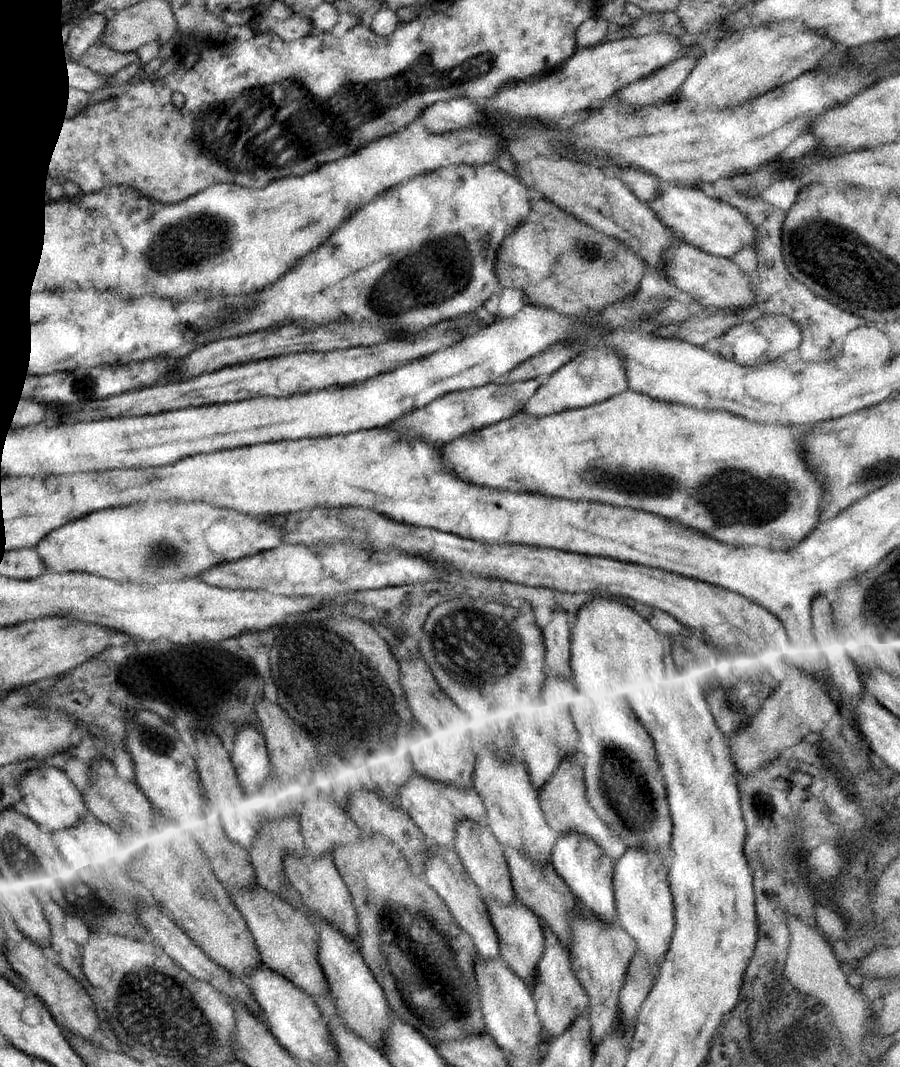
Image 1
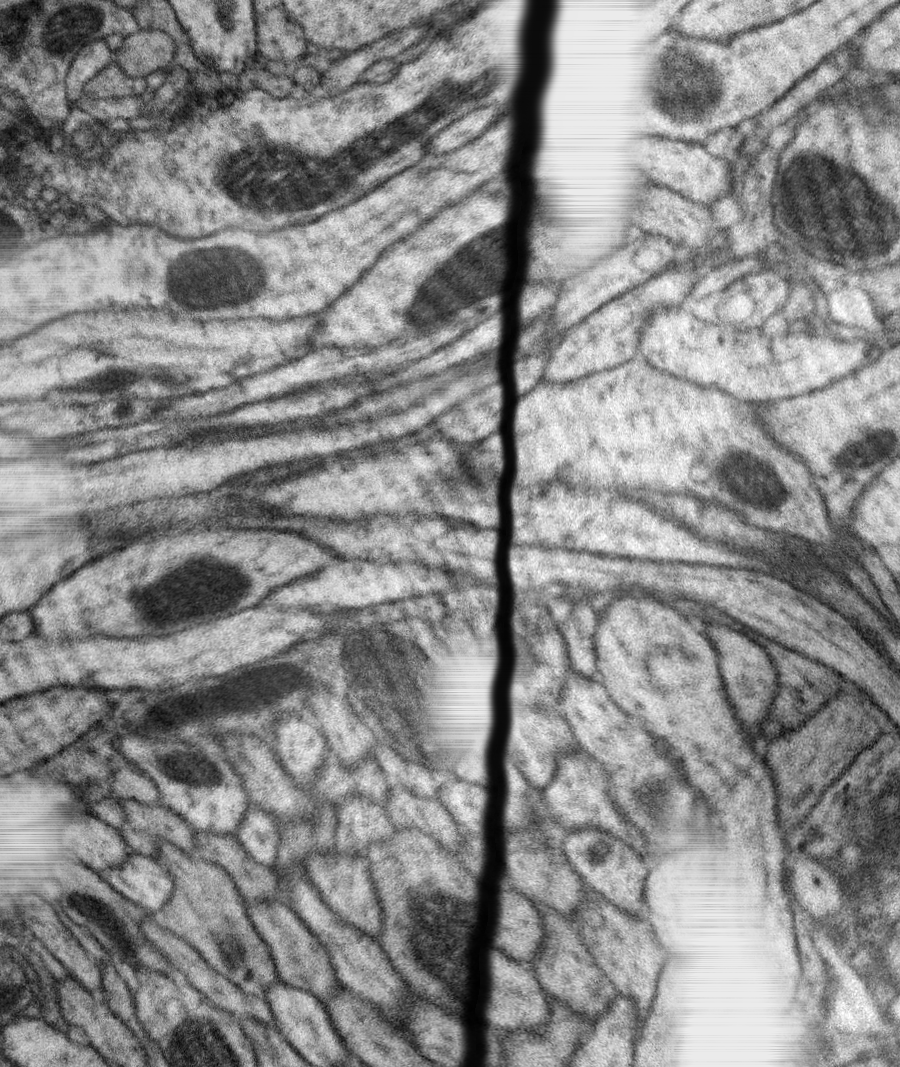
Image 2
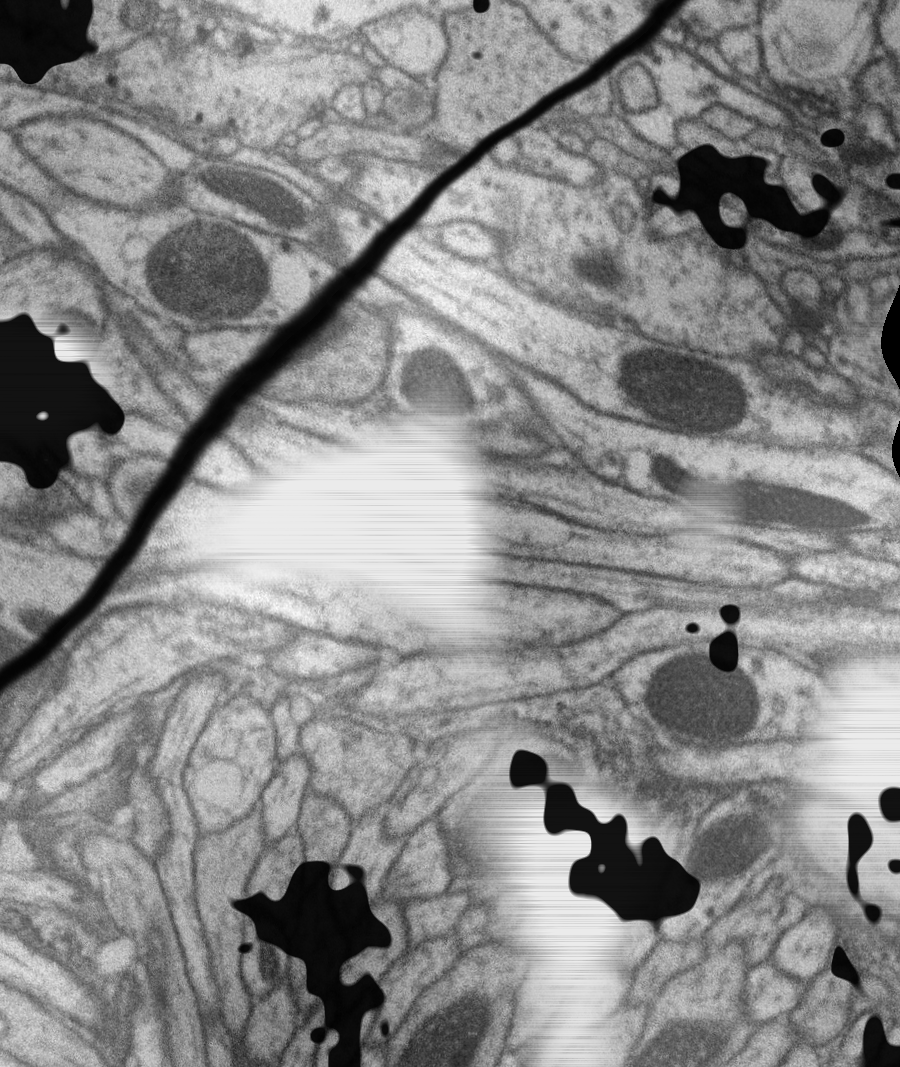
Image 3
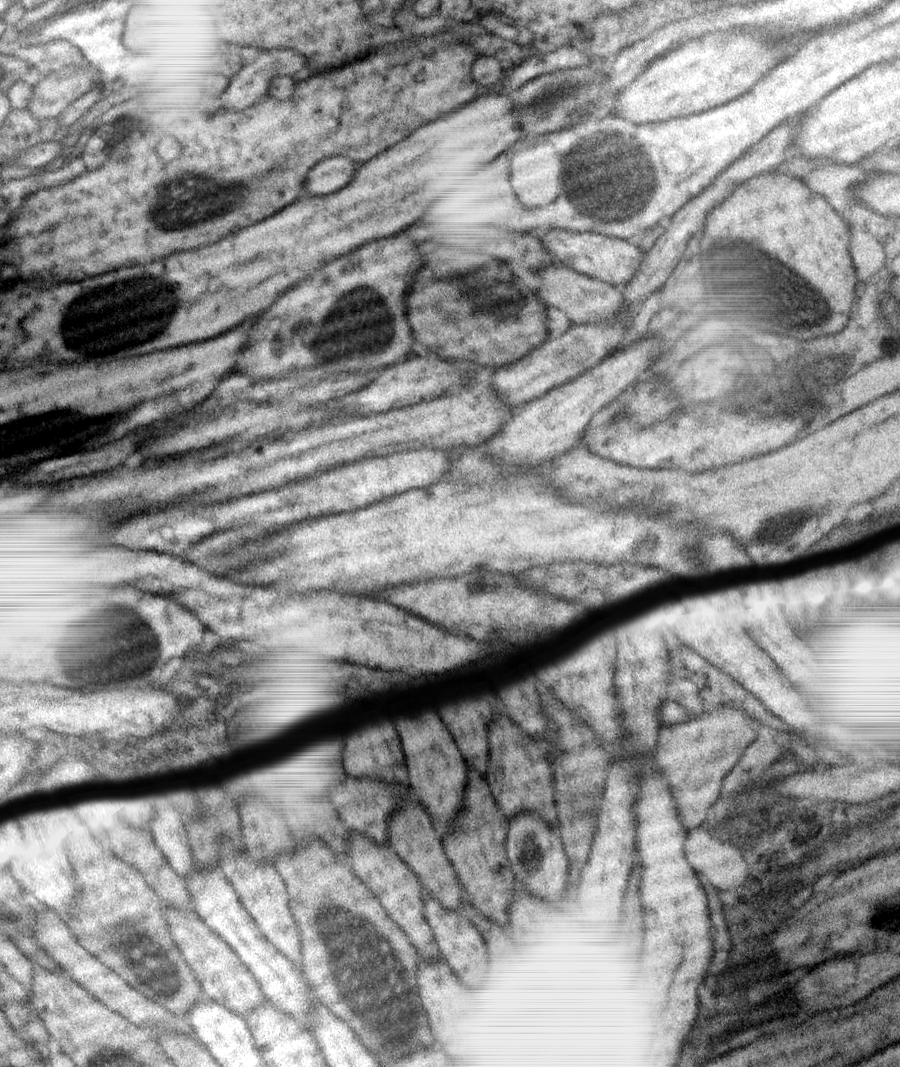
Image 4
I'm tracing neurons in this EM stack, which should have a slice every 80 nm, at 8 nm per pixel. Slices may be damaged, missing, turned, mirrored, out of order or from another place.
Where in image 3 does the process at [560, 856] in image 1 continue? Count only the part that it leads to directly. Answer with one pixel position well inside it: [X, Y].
[264, 953]

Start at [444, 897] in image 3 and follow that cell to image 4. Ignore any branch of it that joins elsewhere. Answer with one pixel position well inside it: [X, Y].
[364, 808]

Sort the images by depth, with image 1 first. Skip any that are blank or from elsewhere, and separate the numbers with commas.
1, 2, 4, 3

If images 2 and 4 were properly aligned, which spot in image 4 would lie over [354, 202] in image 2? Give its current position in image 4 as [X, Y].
[258, 221]

